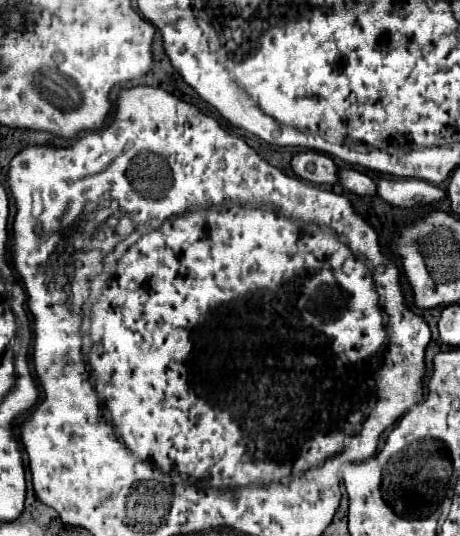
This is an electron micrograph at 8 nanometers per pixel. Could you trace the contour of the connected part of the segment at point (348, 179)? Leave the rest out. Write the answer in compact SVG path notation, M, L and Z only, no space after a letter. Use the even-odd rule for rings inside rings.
M343 168L341 170L341 184L361 196L375 196L377 194L377 184L371 180L367 174L361 174L353 168Z

